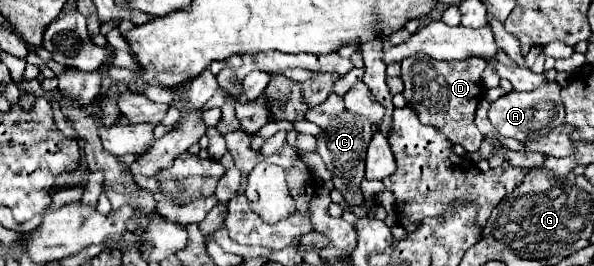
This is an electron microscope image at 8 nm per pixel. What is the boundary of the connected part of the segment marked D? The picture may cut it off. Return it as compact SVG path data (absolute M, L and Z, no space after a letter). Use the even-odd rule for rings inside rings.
M421 54L413 64L409 58L401 62L401 80L405 82L403 96L407 106L411 106L421 124L437 126L453 144L461 144L467 152L479 150L483 136L475 126L475 110L483 96L481 74L485 70L485 62L475 58L475 64L453 64L453 62L437 62L425 54Z

